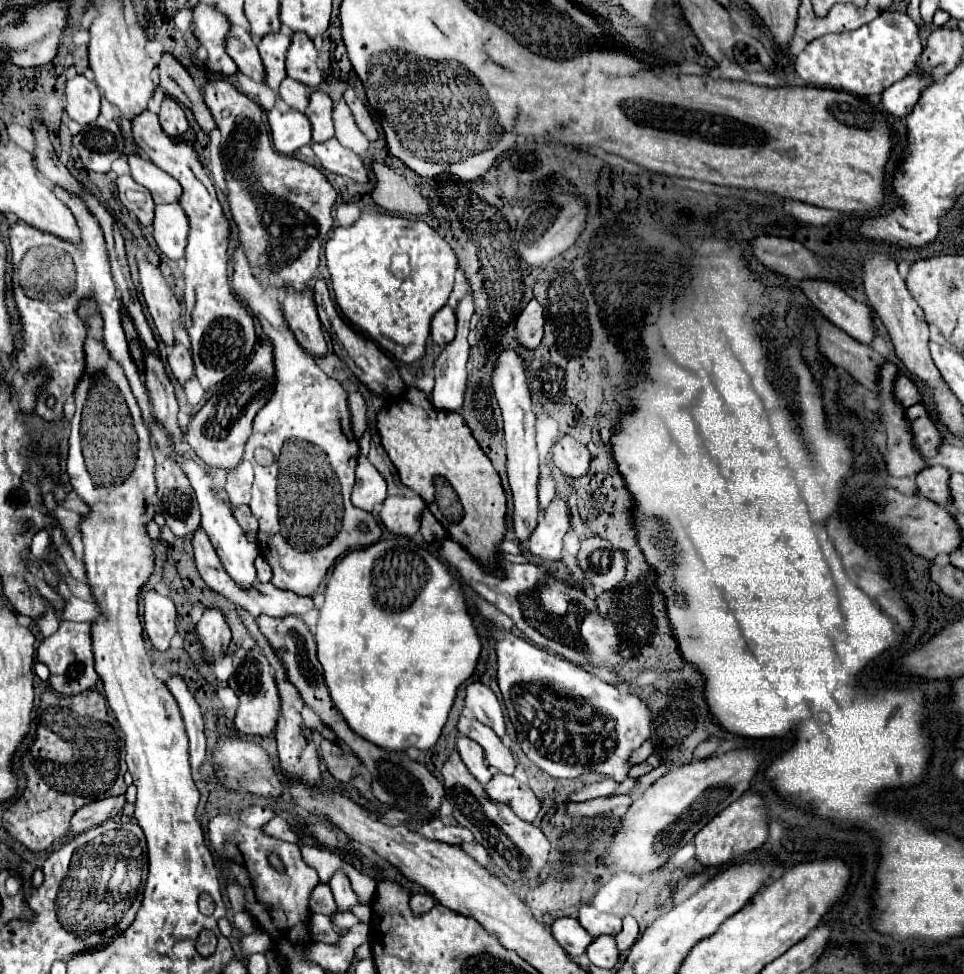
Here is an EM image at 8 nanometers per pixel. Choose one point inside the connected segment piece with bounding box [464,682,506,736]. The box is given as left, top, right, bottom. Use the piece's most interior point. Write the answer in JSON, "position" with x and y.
{"position":[481,702]}

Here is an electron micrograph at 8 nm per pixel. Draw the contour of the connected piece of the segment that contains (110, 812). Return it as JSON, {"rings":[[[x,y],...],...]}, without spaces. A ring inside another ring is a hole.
{"rings":[[[120,794],[120,796],[110,796],[110,798],[104,798],[104,800],[94,800],[94,802],[82,806],[74,814],[72,828],[70,828],[68,834],[80,834],[88,828],[98,826],[104,820],[114,818],[124,808],[124,804],[126,804],[126,796]]]}

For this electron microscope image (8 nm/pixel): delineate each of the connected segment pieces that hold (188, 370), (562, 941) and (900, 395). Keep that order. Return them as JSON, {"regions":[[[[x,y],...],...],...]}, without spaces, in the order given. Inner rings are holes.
{"regions":[[[[176,344],[170,354],[168,354],[168,364],[170,364],[170,370],[174,374],[174,378],[184,386],[192,376],[194,376],[194,362],[192,362],[192,356],[190,352]]],[[[556,918],[552,922],[552,934],[558,944],[572,956],[580,956],[582,952],[586,952],[588,944],[592,942],[590,934],[586,934],[586,930],[574,918]]],[[[898,376],[894,382],[894,396],[898,398],[898,402],[902,402],[902,406],[910,408],[916,402],[920,402],[920,392],[916,388],[916,384],[908,378],[908,376]]]]}

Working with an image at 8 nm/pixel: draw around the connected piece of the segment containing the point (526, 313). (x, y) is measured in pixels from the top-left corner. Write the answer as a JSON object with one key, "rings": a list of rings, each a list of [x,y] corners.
{"rings":[[[534,298],[528,302],[528,306],[522,310],[516,322],[516,338],[526,346],[526,348],[536,348],[542,340],[544,334],[544,310],[542,304]]]}

